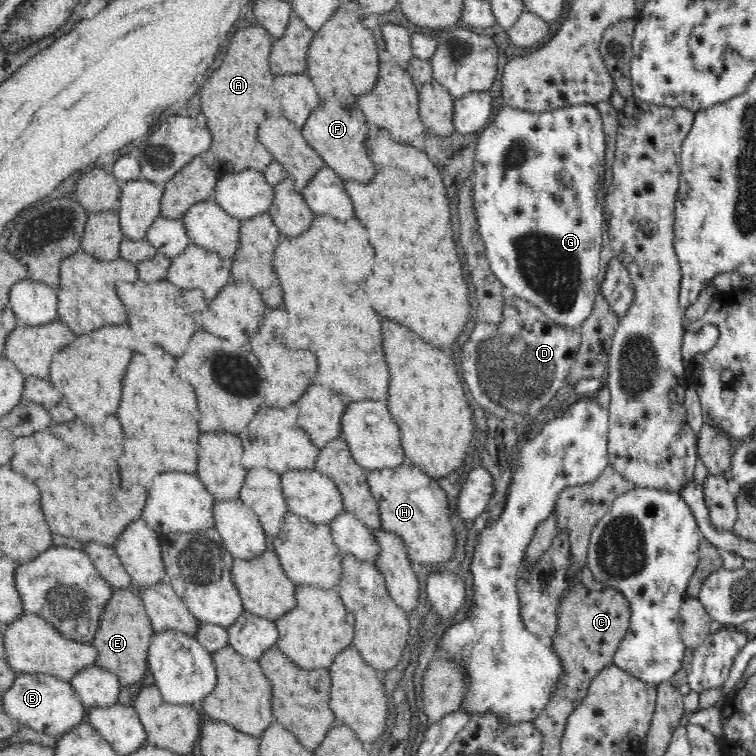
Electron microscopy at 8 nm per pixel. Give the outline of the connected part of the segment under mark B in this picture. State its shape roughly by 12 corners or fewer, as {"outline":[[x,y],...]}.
{"outline":[[18,673],[1,706],[55,737],[84,720],[70,682]]}

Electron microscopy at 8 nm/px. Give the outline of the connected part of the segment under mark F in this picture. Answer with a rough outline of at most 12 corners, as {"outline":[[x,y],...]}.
{"outline":[[346,90],[320,100],[301,130],[343,180],[364,183],[376,169],[368,124]]}

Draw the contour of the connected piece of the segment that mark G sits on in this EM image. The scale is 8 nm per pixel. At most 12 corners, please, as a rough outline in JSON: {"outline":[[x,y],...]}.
{"outline":[[595,105],[500,106],[473,203],[505,293],[566,327],[595,308]]}

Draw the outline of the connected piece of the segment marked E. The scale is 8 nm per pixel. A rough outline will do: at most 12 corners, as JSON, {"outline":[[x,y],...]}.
{"outline":[[111,588],[93,632],[96,665],[121,686],[148,672],[141,598]]}

